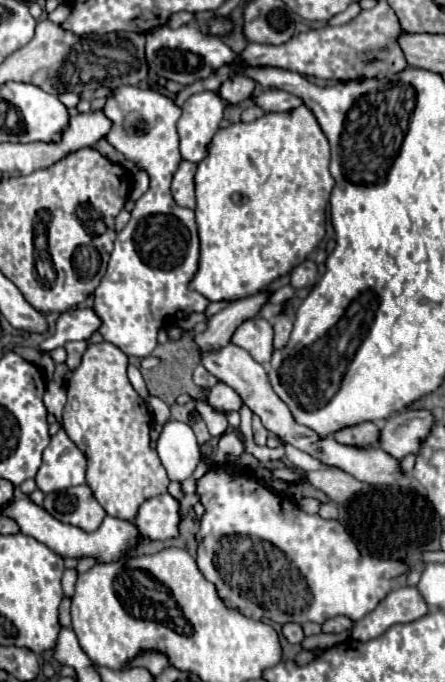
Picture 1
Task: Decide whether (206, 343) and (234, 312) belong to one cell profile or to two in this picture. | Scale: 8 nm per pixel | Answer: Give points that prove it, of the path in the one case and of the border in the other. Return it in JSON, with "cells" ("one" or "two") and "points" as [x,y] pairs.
{"cells":"one","points":[[210,339]]}

